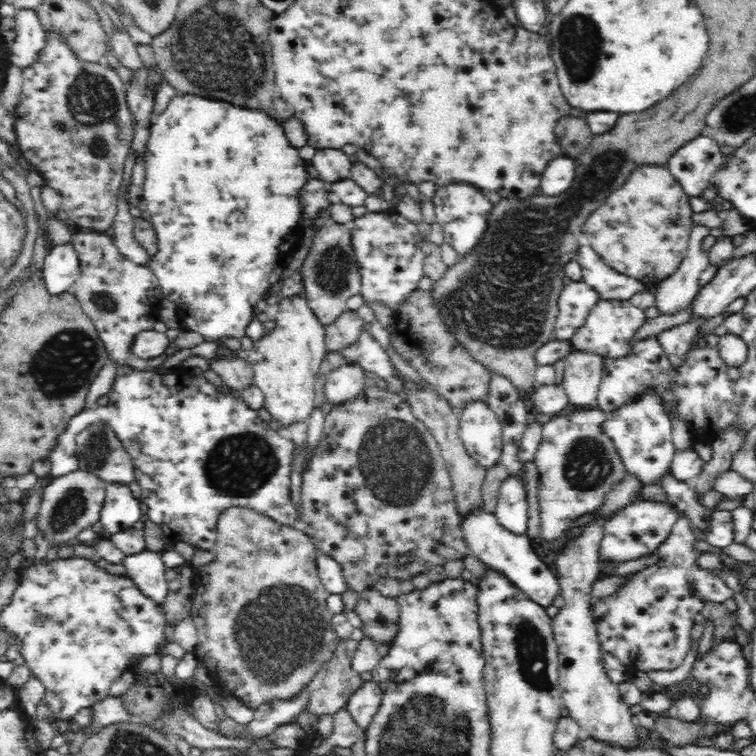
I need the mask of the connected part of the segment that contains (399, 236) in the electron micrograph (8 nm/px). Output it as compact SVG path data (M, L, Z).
M395 210L372 212L362 217L355 217L350 222L352 253L360 273L360 294L367 302L378 302L396 310L412 293L419 289L418 282L424 275L424 252L422 244L425 240L418 233L416 224L404 218Z

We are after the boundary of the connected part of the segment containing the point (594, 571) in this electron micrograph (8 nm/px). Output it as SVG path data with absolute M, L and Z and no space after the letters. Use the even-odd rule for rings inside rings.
M628 473L624 482L620 482L614 490L605 495L604 506L593 513L596 518L582 530L582 535L570 540L556 564L564 606L559 608L553 618L553 633L558 645L559 685L565 707L569 710L570 718L586 731L588 737L605 740L623 748L634 748L640 740L640 735L635 717L630 713L630 705L622 700L617 684L610 681L604 670L604 652L597 639L594 618L591 617L591 592L594 580L599 578L601 573L598 550L603 538L604 523L622 507L638 501L641 488L635 476Z

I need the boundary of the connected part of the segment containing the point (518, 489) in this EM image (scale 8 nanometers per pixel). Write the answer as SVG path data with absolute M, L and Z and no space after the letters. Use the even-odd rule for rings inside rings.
M508 476L500 486L494 516L498 525L516 536L527 536L528 503L526 502L526 478Z

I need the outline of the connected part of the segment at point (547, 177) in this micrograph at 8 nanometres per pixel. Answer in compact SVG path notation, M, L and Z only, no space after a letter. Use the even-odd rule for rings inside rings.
M564 154L552 157L542 170L538 191L541 194L560 194L573 181L577 170L572 158Z

